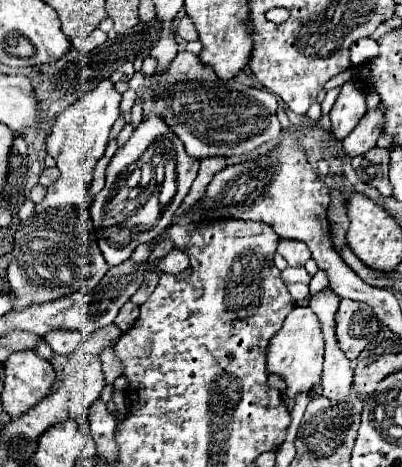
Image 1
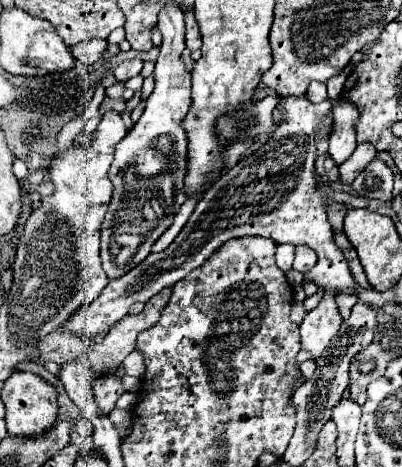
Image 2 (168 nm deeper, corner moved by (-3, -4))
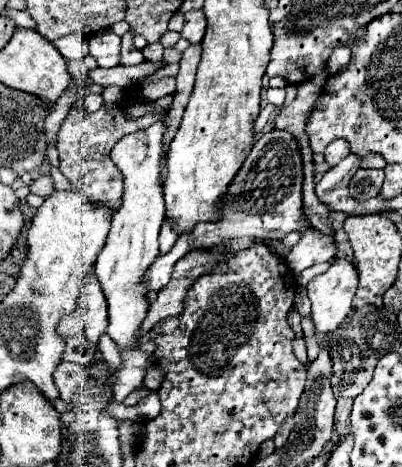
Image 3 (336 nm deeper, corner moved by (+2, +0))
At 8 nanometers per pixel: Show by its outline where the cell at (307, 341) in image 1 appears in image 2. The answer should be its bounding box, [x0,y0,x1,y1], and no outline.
[301,290,343,360]

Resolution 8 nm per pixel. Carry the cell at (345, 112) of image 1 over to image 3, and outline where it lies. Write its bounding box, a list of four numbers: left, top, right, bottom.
[324,140,350,166]

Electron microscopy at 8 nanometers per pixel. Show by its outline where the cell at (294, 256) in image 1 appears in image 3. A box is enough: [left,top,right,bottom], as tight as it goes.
[286,230,336,276]

